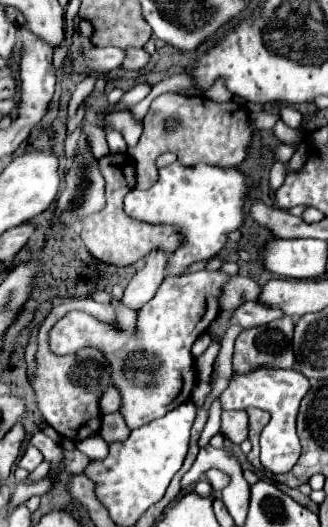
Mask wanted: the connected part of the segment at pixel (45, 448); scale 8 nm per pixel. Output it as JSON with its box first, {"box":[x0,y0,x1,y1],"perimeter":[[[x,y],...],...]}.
{"box":[29,430,61,464],"perimeter":[[[35,430],[35,432],[33,432],[33,436],[29,438],[29,444],[35,446],[35,448],[39,448],[41,454],[43,454],[51,464],[61,462],[61,450],[59,450],[59,448],[55,446],[55,442],[53,442],[47,434],[43,434],[41,430]]]}

